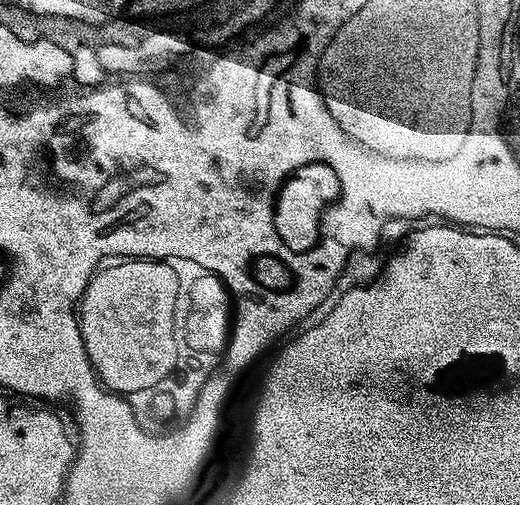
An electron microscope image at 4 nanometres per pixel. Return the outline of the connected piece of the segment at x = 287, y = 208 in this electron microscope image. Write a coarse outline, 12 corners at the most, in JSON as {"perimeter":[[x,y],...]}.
{"perimeter":[[307,164],[280,185],[272,217],[282,242],[320,242],[324,206],[348,180]]}

